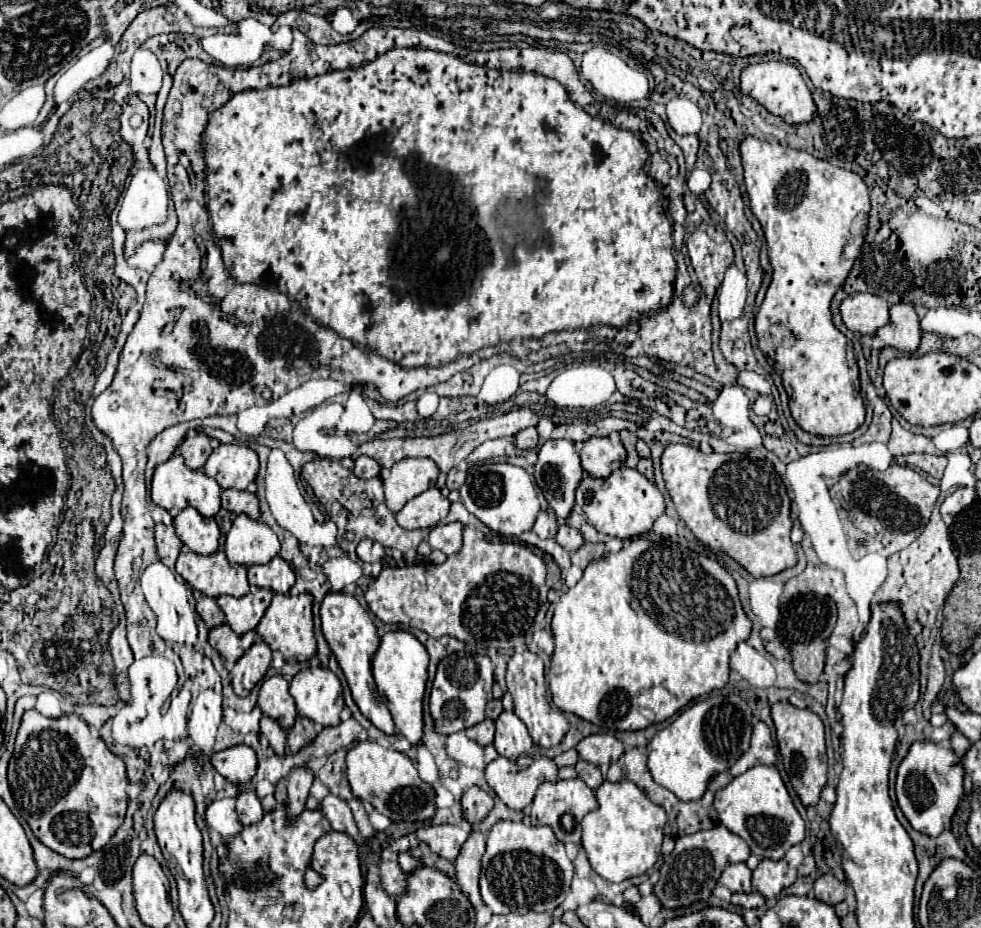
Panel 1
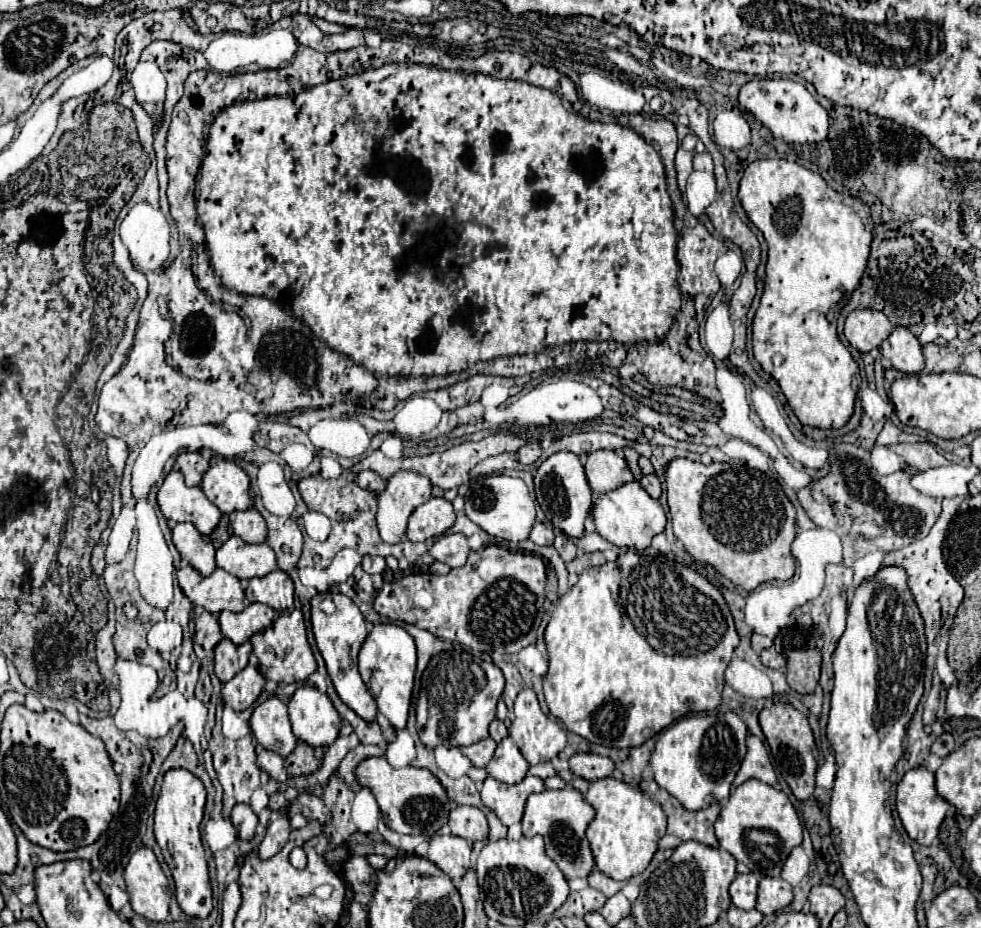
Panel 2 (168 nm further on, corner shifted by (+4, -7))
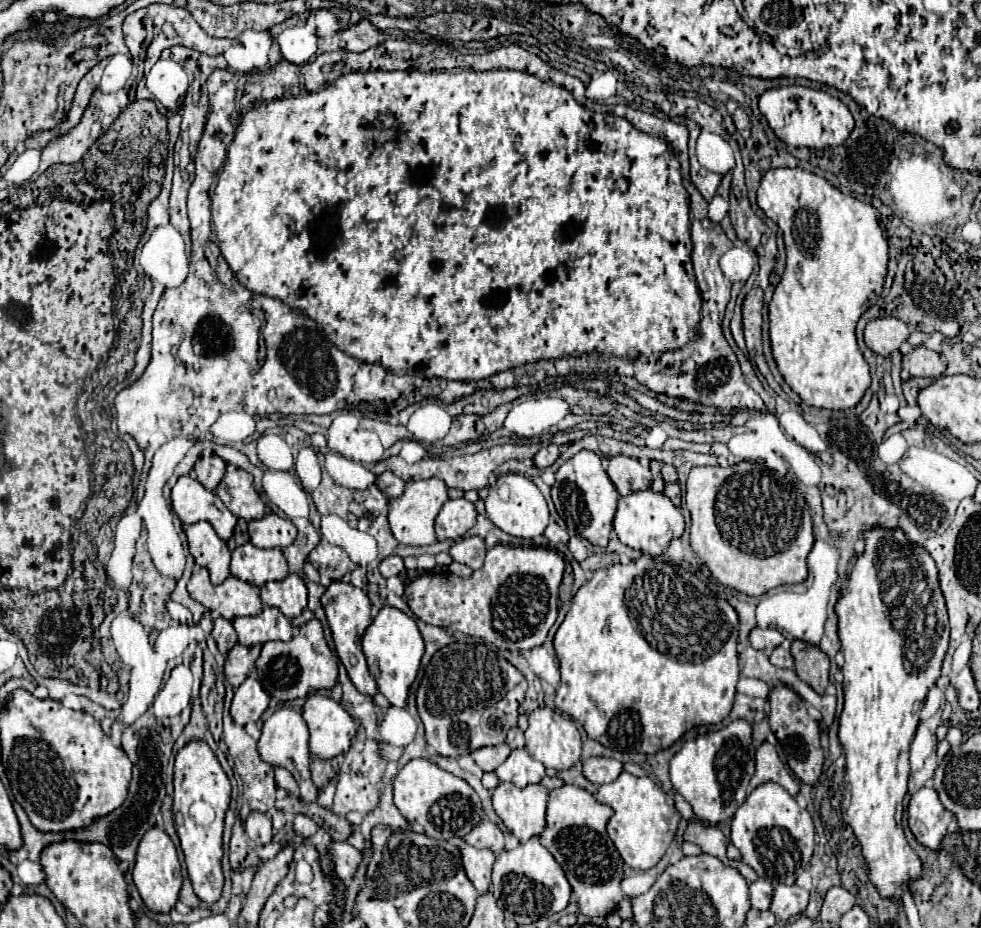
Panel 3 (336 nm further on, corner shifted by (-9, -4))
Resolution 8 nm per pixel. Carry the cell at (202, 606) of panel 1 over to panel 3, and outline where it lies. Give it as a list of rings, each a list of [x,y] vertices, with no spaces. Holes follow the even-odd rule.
[[[217,618],[215,620],[215,628],[213,628],[213,638],[217,642],[217,648],[223,656],[229,654],[229,650],[237,644],[237,632],[233,628],[233,624],[225,618]]]

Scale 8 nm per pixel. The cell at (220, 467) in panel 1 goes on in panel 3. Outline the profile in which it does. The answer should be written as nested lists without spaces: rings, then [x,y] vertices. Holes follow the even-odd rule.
[[[229,464],[227,472],[217,486],[215,494],[223,500],[223,504],[233,512],[233,516],[243,518],[247,522],[259,520],[265,516],[265,504],[253,488],[253,478],[245,470]]]

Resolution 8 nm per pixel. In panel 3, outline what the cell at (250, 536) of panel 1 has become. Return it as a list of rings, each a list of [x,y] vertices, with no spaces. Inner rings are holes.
[[[251,542],[235,548],[231,574],[253,586],[263,586],[273,580],[287,578],[287,560],[279,548],[257,548]]]

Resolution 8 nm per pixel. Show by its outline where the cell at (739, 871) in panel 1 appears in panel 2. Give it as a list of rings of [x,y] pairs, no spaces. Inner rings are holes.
[[[748,873],[748,875],[736,875],[736,879],[730,885],[730,899],[732,905],[740,907],[740,909],[754,909],[756,905],[756,887],[758,887],[758,879]]]

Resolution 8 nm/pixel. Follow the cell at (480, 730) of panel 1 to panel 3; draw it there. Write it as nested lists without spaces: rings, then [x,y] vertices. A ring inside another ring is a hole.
[[[497,744],[497,746],[479,748],[479,750],[475,750],[471,756],[473,756],[475,764],[477,764],[483,772],[493,772],[499,764],[503,764],[503,760],[507,760],[509,754],[511,754],[511,748],[509,748],[507,744]]]

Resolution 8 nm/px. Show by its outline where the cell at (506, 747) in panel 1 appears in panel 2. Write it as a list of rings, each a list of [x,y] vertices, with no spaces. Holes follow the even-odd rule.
[[[504,737],[498,743],[496,753],[492,761],[486,765],[486,769],[488,775],[492,775],[496,781],[512,785],[512,783],[520,783],[526,777],[530,765],[520,753],[520,749],[516,747],[516,743],[512,741],[512,737]]]

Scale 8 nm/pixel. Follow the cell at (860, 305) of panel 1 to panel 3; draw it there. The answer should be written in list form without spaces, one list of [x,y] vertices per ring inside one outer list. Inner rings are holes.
[[[899,318],[871,320],[865,328],[865,344],[879,356],[891,356],[909,338],[907,324]]]

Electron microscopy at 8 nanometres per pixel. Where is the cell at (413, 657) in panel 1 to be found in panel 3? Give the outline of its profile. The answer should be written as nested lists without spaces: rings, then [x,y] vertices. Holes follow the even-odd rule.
[[[383,606],[379,614],[373,618],[373,622],[369,624],[369,628],[365,630],[361,638],[361,646],[367,658],[369,672],[375,678],[379,692],[385,694],[385,698],[393,706],[403,708],[409,694],[409,686],[417,676],[419,662],[423,656],[423,638],[417,630],[415,620],[393,606]]]

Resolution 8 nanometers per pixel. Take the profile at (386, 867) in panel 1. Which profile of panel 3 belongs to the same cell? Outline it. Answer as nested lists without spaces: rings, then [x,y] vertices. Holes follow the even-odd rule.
[[[333,840],[329,844],[329,852],[333,858],[333,866],[335,866],[335,874],[339,880],[347,882],[353,878],[359,862],[361,862],[361,854],[359,850],[355,850],[351,844],[347,842],[337,842]]]

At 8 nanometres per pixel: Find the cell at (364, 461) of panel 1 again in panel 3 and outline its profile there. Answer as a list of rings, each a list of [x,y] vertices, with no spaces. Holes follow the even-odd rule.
[[[383,472],[375,484],[389,500],[399,498],[405,492],[405,482],[399,476],[395,476],[393,472]]]

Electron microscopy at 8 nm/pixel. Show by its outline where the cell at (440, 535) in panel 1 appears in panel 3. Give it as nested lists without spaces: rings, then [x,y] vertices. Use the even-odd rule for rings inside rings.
[[[473,536],[473,538],[463,538],[463,540],[455,542],[455,544],[451,546],[449,554],[453,556],[455,562],[461,562],[461,564],[467,564],[467,566],[473,568],[473,570],[479,570],[479,568],[483,566],[487,548],[485,548],[483,538]]]

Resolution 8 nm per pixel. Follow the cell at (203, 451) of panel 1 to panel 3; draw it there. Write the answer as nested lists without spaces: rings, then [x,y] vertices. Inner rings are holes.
[[[211,454],[211,456],[201,456],[197,462],[195,462],[195,474],[197,474],[197,480],[207,488],[207,490],[215,490],[217,484],[221,482],[223,474],[225,474],[225,462]]]

